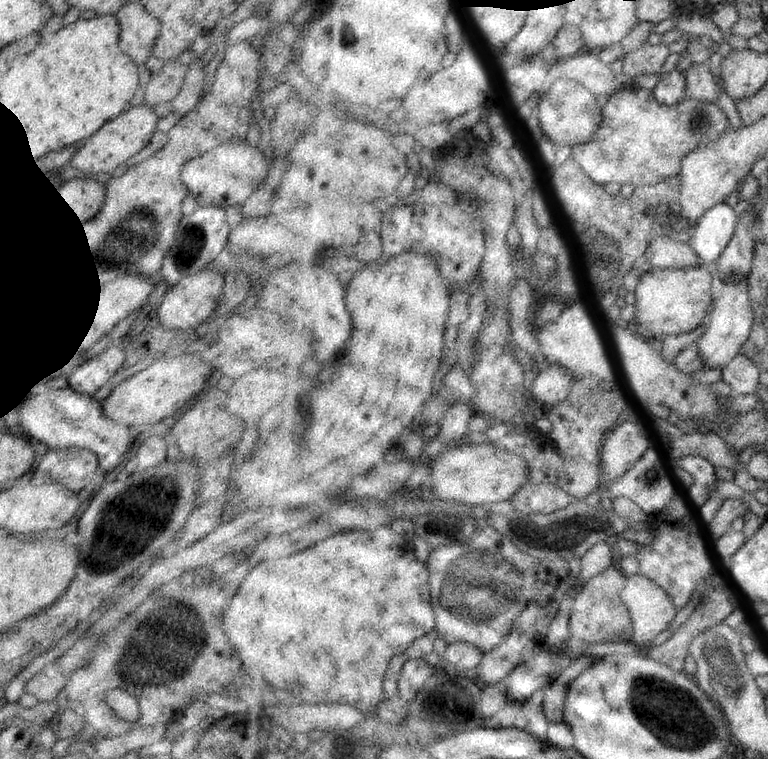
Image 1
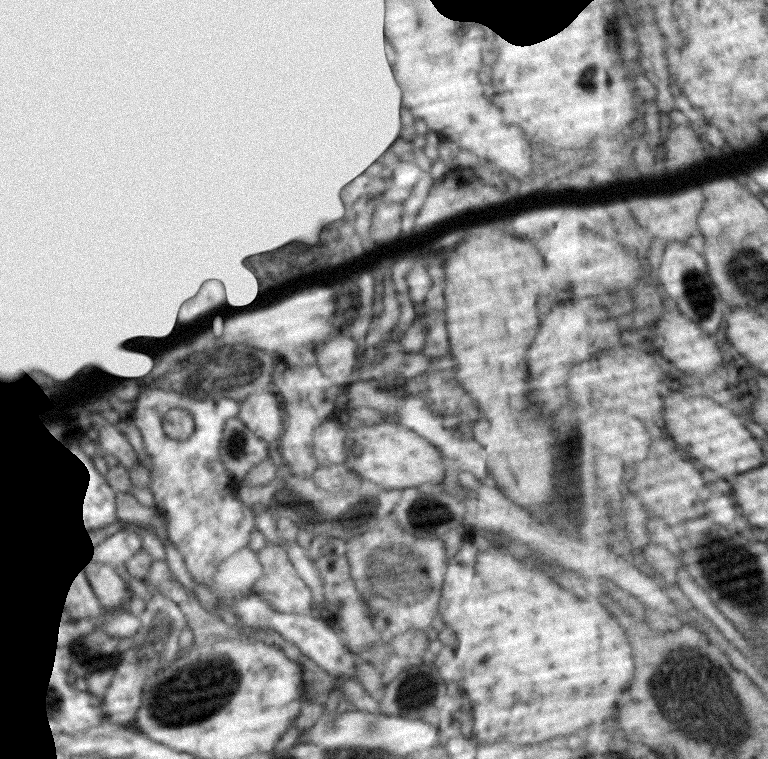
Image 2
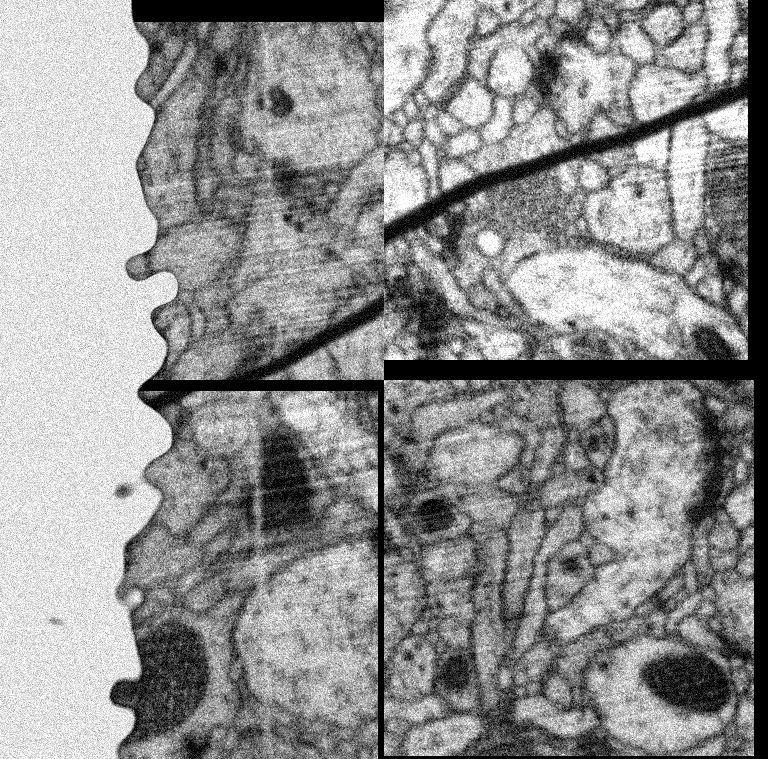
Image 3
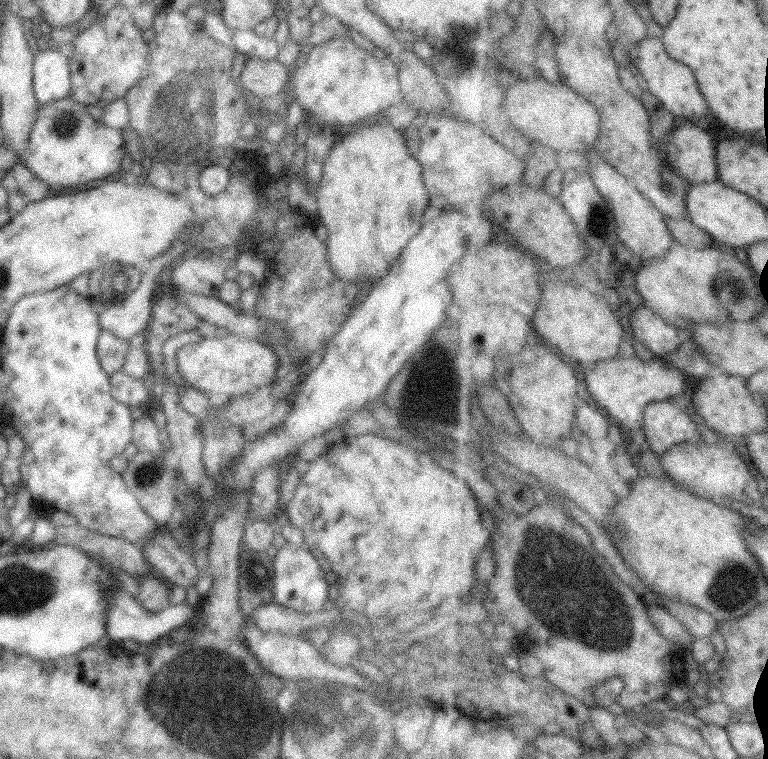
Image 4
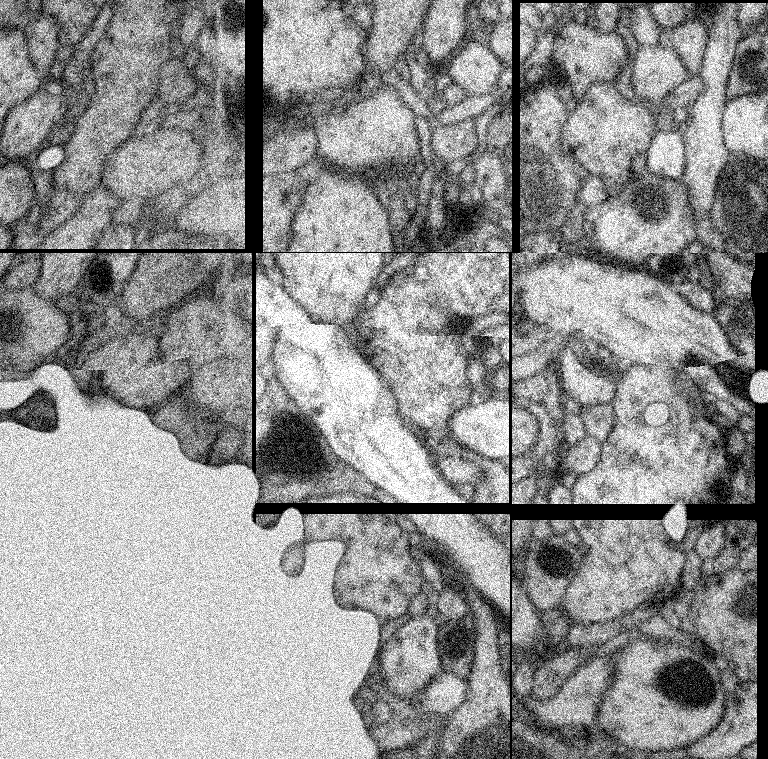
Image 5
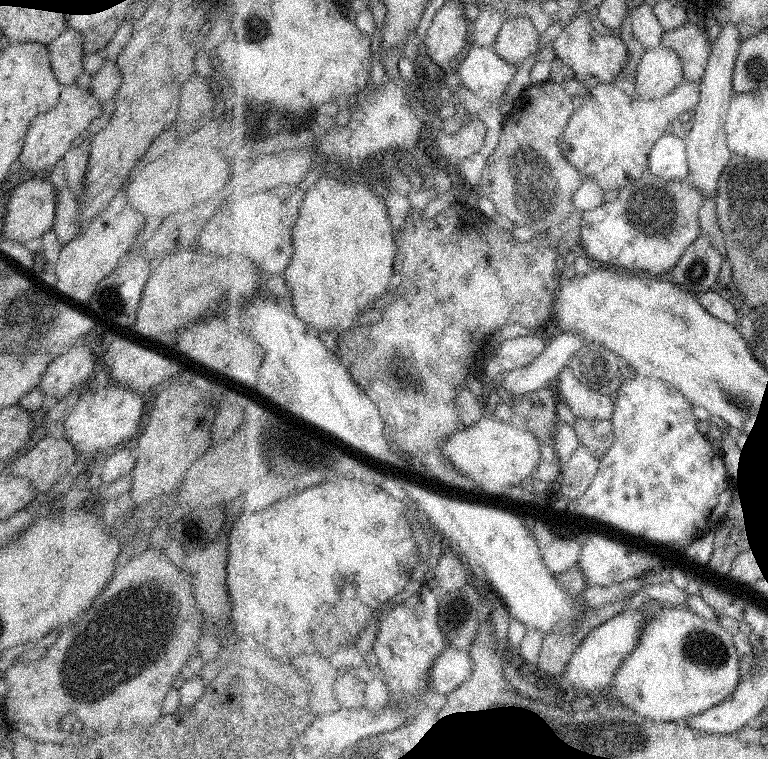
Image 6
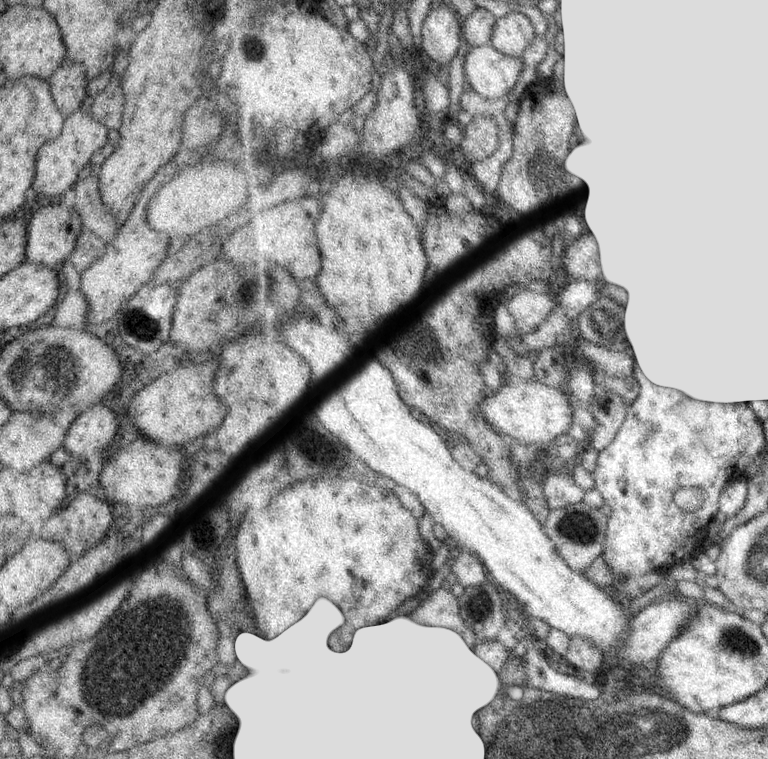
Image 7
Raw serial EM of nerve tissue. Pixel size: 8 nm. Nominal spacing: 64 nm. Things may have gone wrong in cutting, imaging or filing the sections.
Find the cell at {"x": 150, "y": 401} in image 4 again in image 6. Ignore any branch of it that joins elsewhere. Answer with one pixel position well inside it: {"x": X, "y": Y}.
{"x": 582, "y": 471}

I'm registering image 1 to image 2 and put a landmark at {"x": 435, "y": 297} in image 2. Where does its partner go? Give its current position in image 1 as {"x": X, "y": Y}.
{"x": 460, "y": 315}

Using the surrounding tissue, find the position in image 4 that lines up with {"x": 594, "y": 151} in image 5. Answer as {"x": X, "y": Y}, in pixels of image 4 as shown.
{"x": 124, "y": 75}

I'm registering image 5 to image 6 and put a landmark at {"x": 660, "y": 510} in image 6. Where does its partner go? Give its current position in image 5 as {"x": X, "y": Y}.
{"x": 669, "y": 486}

